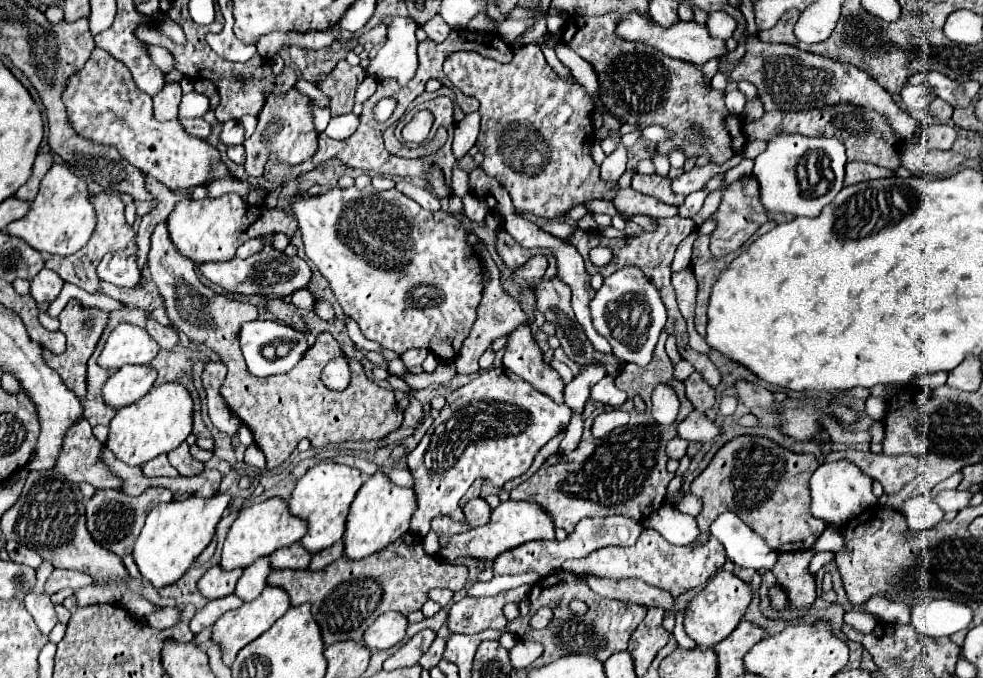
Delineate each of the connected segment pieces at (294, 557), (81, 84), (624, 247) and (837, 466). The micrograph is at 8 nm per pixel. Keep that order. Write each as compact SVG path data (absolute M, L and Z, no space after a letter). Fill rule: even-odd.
M299 543L289 545L287 549L275 551L271 557L271 569L307 569L311 553L307 553Z
M95 49L91 59L85 63L85 67L77 75L71 77L71 81L63 93L63 103L67 105L69 121L79 135L83 135L85 139L91 139L95 143L115 145L119 149L121 157L127 159L133 167L137 167L145 175L155 177L157 181L161 181L163 185L167 185L175 193L185 193L187 189L191 189L195 185L209 185L213 179L229 177L229 171L223 165L219 151L215 147L211 147L209 143L205 143L199 137L185 133L179 119L161 123L153 117L151 97L135 85L129 69L103 49Z
M669 217L669 219L657 219L657 231L653 233L641 233L641 235L633 235L633 237L623 237L623 239L605 239L603 235L597 235L597 233L587 233L587 231L581 231L581 229L575 229L573 231L573 245L577 247L577 251L581 253L581 257L585 259L585 267L587 267L587 273L589 275L595 275L595 273L601 273L603 277L609 277L611 273L615 273L617 269L625 267L625 265L635 265L639 269L645 271L647 277L651 277L651 281L657 285L657 289L661 291L661 299L667 307L667 313L669 313L669 319L667 319L667 333L669 335L675 335L677 339L677 351L683 359L687 359L697 373L701 373L701 377L711 385L711 387L717 387L719 385L719 371L717 367L711 363L711 359L703 353L697 353L693 351L689 345L687 345L687 331L685 331L685 319L683 315L679 313L679 307L677 307L677 301L675 301L675 291L673 291L673 285L671 285L671 261L673 261L673 255L675 255L675 249L677 245L695 229L695 223L693 219L681 219L681 217ZM595 245L607 245L613 249L615 253L615 259L611 263L611 271L605 271L605 269L599 269L595 267L591 261L589 261L589 251L591 247Z
M845 459L819 465L809 485L811 485L811 513L813 517L827 521L829 527L841 527L851 517L857 517L863 509L877 505L877 497L871 493L871 477L867 477L857 465Z

